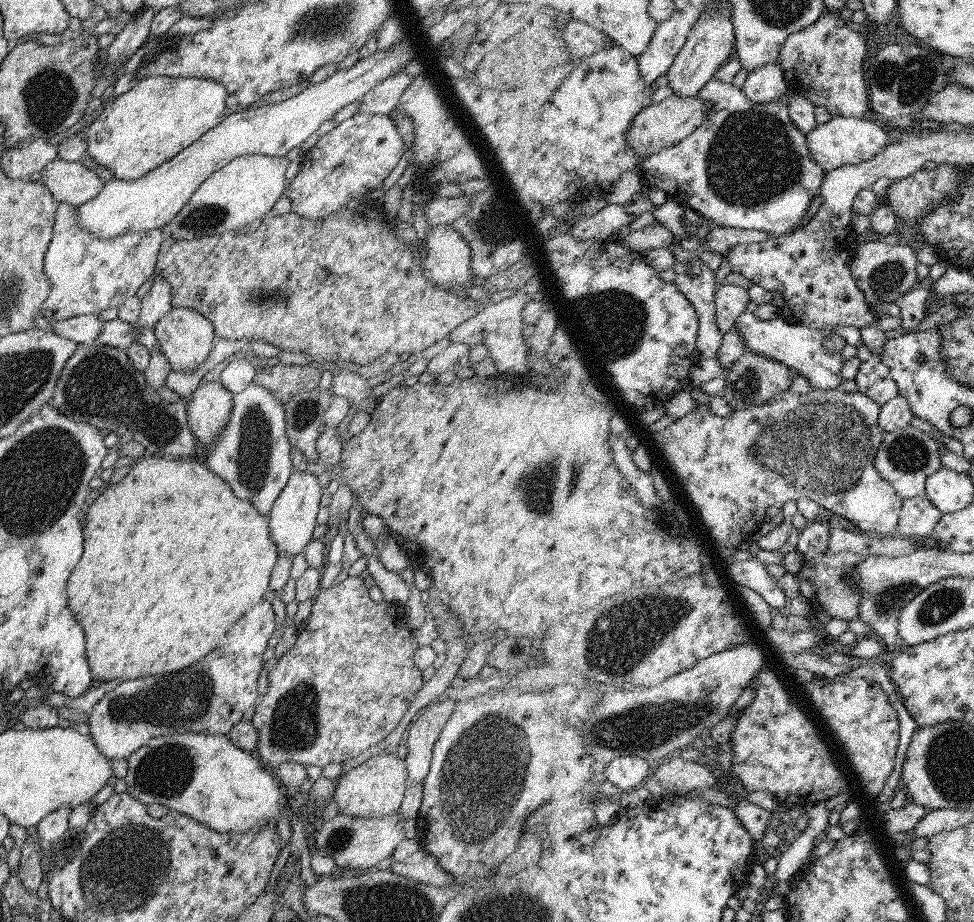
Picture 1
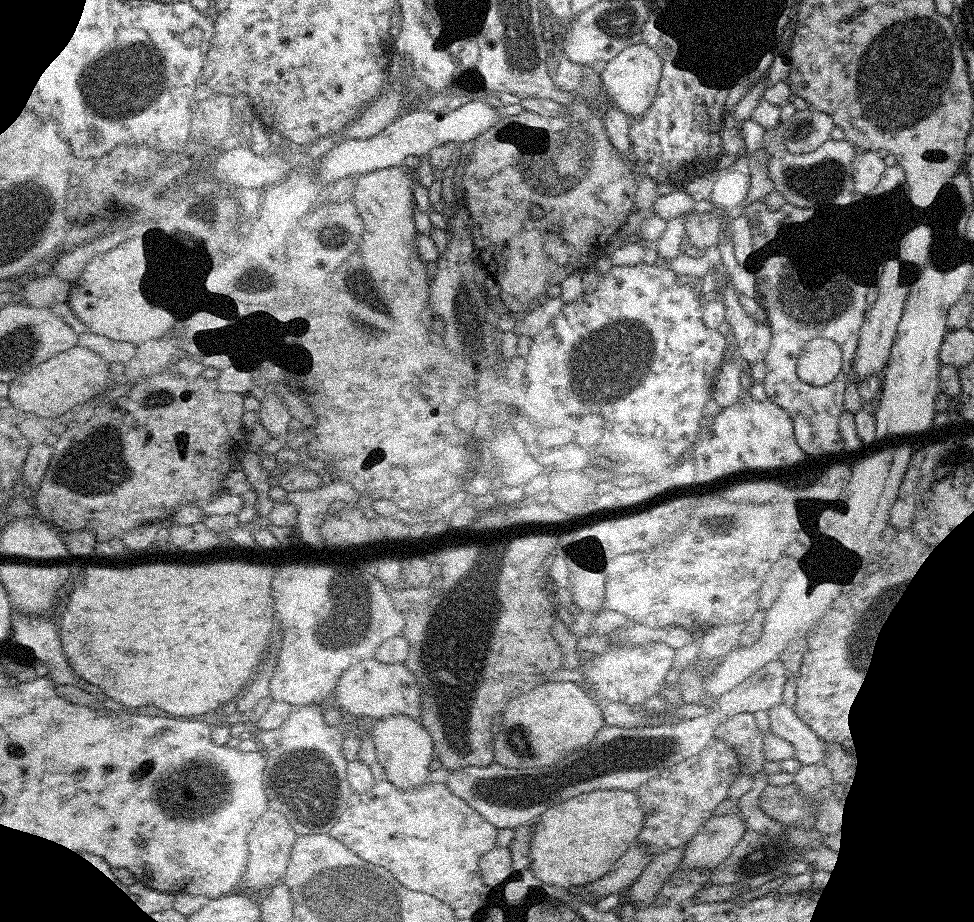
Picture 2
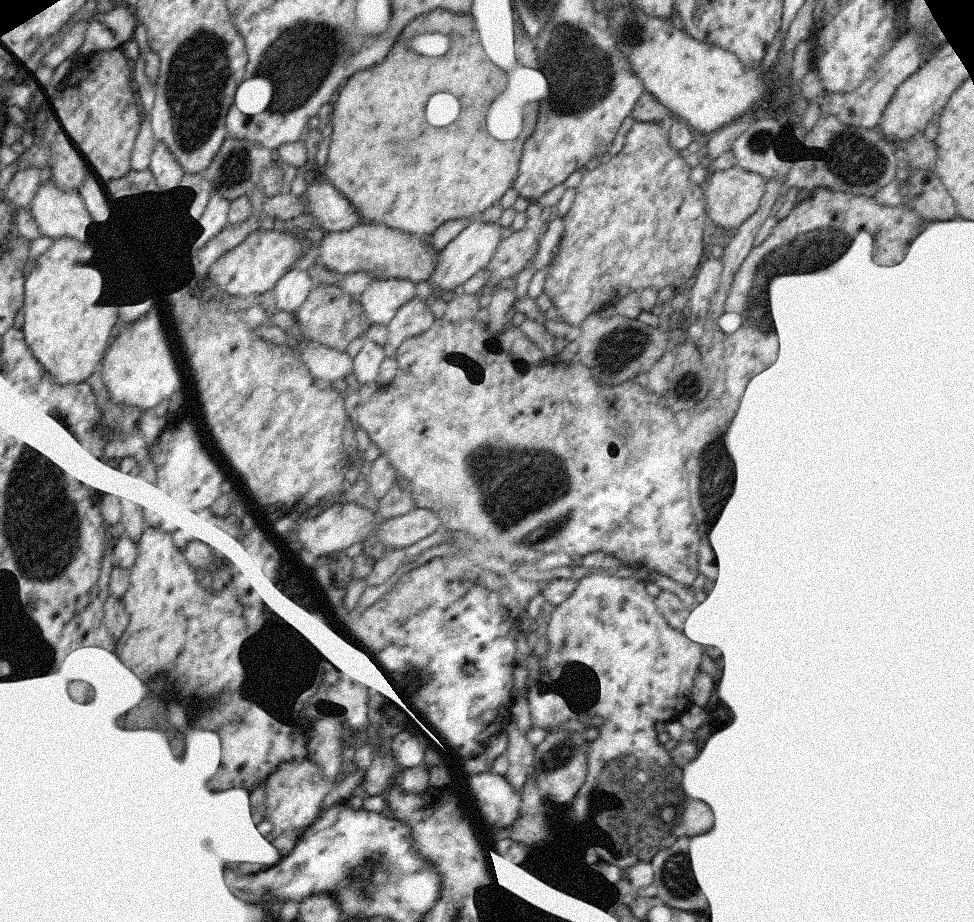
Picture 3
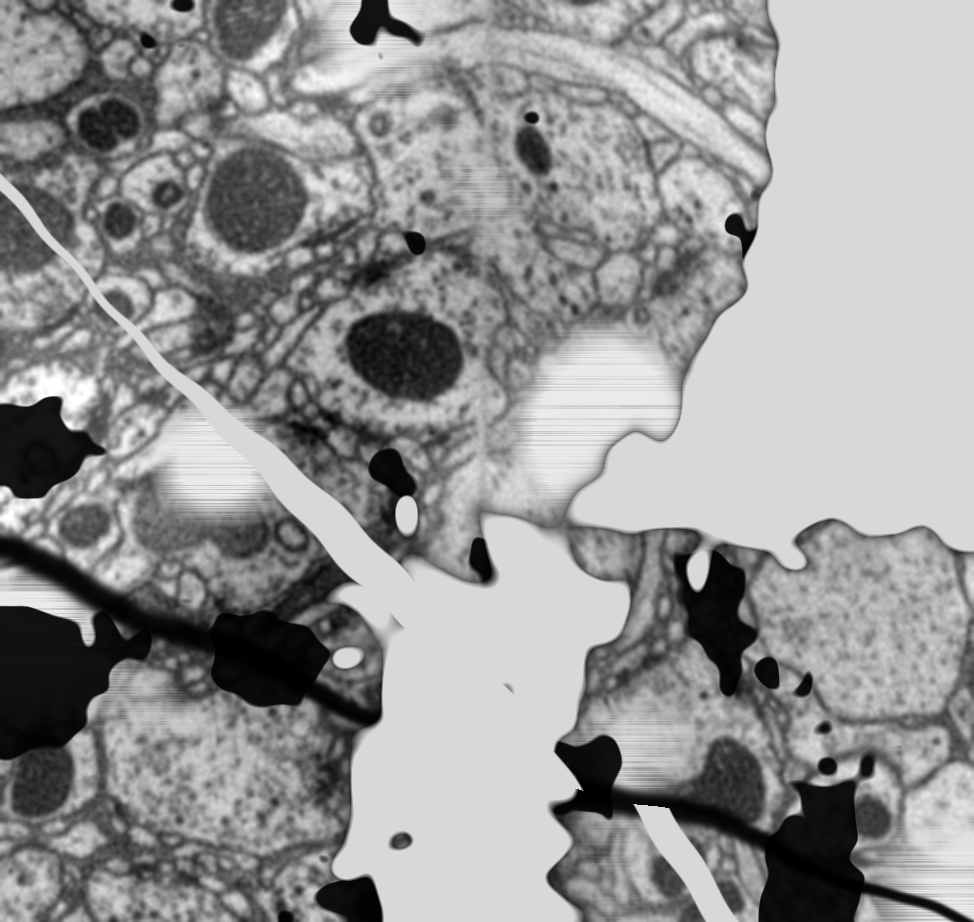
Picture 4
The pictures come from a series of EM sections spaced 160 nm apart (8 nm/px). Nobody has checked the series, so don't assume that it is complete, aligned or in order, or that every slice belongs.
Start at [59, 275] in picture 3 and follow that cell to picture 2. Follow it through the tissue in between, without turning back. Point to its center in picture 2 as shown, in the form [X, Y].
[580, 840]

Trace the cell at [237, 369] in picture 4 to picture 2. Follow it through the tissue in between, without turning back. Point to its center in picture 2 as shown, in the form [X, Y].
[703, 229]

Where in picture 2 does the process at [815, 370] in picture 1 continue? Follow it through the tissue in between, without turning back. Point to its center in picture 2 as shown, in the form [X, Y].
[633, 78]

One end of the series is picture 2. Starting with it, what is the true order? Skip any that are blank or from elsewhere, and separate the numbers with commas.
2, 4, 1, 3

